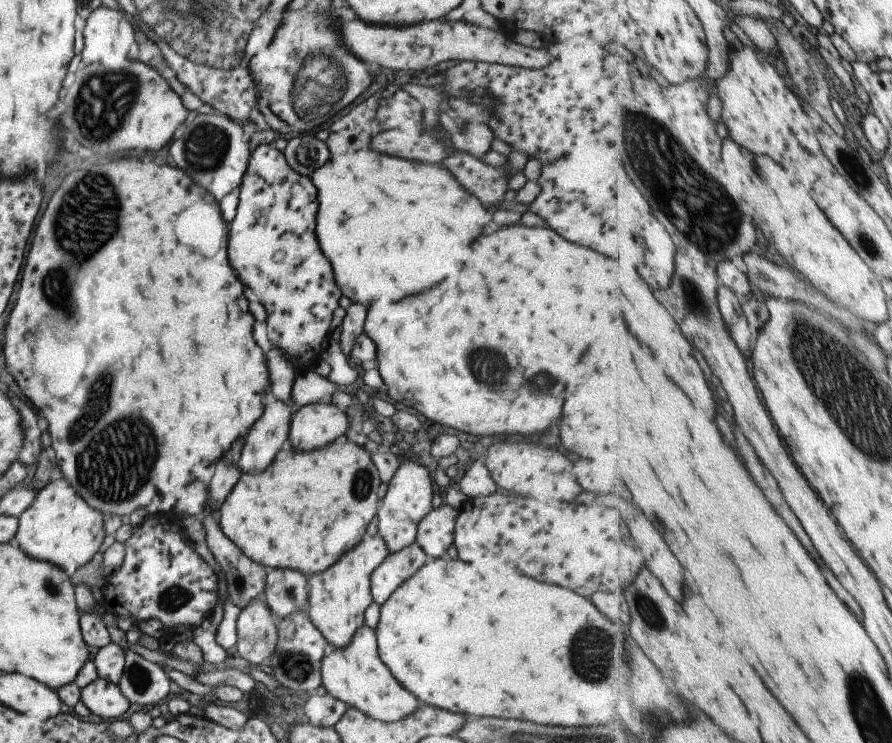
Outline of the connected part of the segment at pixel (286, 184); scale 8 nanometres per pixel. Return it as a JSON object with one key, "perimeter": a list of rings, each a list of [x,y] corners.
{"perimeter":[[[258,144],[253,150],[250,151],[248,161],[238,184],[238,203],[236,206],[235,216],[228,224],[229,232],[229,244],[227,244],[227,258],[229,258],[229,264],[231,268],[237,272],[239,280],[257,296],[259,303],[262,304],[266,318],[265,322],[265,334],[271,342],[272,347],[283,349],[286,352],[286,356],[281,359],[275,359],[275,361],[282,361],[289,366],[296,368],[296,371],[308,369],[320,358],[320,344],[323,338],[329,337],[329,321],[331,320],[331,313],[337,307],[337,300],[339,300],[340,290],[337,290],[335,282],[333,282],[333,272],[331,272],[331,266],[329,261],[323,256],[321,249],[319,248],[316,237],[316,214],[317,202],[315,202],[315,188],[311,184],[311,179],[308,176],[300,175],[297,171],[294,171],[283,158],[281,152],[276,150],[269,144]]]}

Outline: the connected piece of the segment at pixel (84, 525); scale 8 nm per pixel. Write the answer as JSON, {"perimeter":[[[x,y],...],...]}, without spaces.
{"perimeter":[[[59,476],[36,491],[31,504],[16,518],[18,525],[14,534],[13,543],[30,557],[37,560],[46,560],[57,565],[64,571],[74,572],[83,566],[98,551],[101,541],[106,535],[103,528],[102,514],[97,509],[92,509],[78,493]]]}

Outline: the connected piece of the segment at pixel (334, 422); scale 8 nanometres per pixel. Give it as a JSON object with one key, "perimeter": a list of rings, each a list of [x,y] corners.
{"perimeter":[[[317,402],[296,408],[288,424],[289,444],[295,450],[313,450],[333,444],[344,434],[348,418],[331,402]]]}

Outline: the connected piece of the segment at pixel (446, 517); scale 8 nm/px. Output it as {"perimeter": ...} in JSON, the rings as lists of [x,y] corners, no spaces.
{"perimeter":[[[446,504],[429,509],[416,524],[414,541],[421,547],[427,558],[445,554],[447,546],[453,543],[454,520],[458,510]]]}

